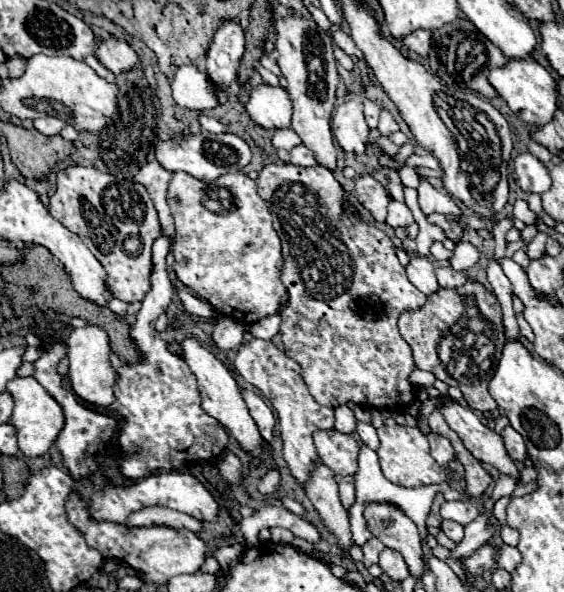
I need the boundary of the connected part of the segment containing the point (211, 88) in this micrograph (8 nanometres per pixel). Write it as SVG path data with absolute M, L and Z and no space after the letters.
M181 65L177 69L171 89L179 107L187 107L191 111L211 111L219 105L217 85L205 71L199 71L193 65Z

